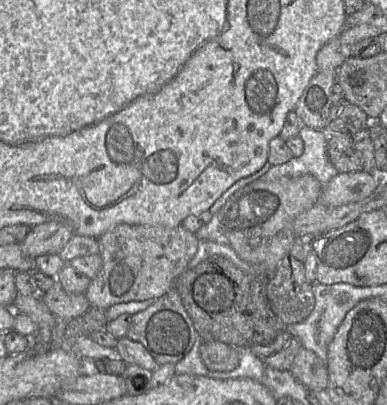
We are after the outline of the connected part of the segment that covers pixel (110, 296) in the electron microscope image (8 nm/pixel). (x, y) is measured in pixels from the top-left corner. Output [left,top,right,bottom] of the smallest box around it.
[84,224,198,309]

